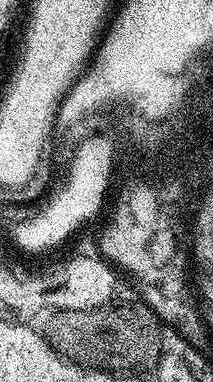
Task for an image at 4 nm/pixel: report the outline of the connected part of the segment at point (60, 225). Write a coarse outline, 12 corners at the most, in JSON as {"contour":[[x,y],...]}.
{"contour":[[113,138],[78,153],[42,223],[18,227],[19,252],[44,253],[99,213],[116,169]]}

